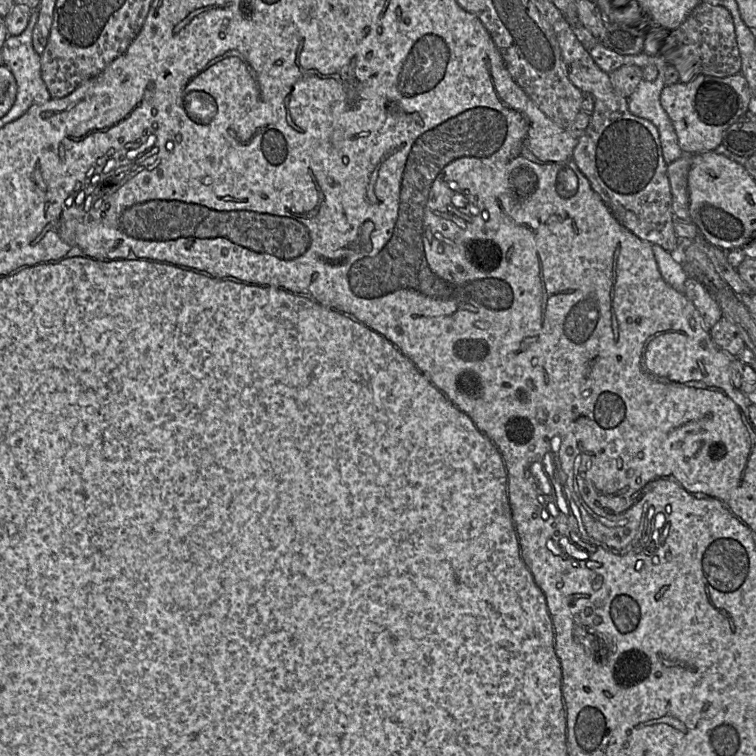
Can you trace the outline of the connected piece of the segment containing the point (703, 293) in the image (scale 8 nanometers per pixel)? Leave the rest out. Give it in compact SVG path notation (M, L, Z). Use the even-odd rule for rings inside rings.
M690 276L685 282L684 294L700 313L703 326L709 332L722 318L722 311L718 303L697 279Z

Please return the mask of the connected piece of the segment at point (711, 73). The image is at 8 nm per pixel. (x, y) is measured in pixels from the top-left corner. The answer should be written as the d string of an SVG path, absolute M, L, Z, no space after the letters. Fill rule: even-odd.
M705 2L698 4L681 23L665 33L662 55L681 71L684 83L720 81L739 75L741 71L731 14L722 6Z

